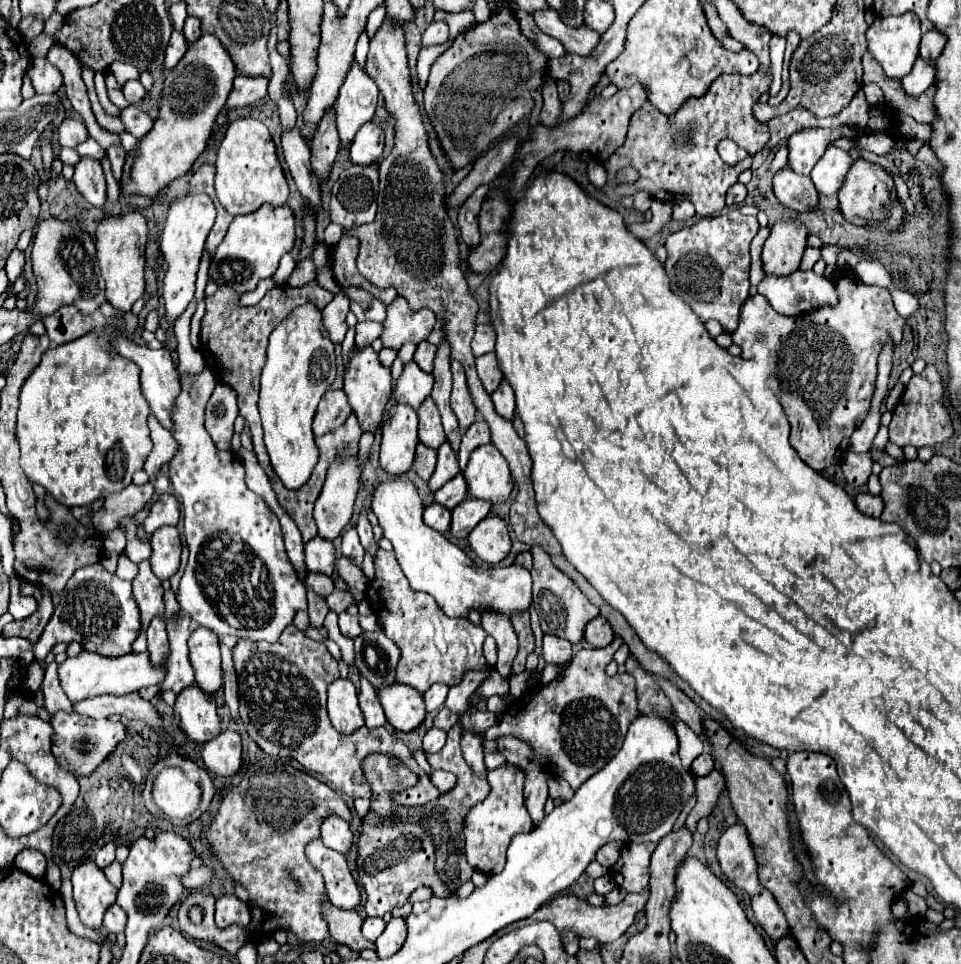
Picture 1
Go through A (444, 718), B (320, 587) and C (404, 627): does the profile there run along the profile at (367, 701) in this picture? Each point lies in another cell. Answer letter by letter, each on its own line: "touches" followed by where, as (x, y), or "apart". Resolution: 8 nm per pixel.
A: apart
B: apart
C: apart

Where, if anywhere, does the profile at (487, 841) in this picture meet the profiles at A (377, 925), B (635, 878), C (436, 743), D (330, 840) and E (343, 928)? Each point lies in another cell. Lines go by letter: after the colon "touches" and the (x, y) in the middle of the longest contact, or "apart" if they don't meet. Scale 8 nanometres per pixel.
A: apart
B: apart
C: apart
D: apart
E: apart

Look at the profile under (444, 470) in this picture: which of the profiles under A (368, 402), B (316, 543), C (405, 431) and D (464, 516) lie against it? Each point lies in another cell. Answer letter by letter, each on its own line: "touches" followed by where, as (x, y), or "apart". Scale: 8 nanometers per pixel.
A: apart
B: apart
C: apart
D: apart

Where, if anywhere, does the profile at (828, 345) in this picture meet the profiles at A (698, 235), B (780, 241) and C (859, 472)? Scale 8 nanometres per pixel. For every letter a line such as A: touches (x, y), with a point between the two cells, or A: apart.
A: touches (739, 315)
B: apart
C: touches (844, 455)

